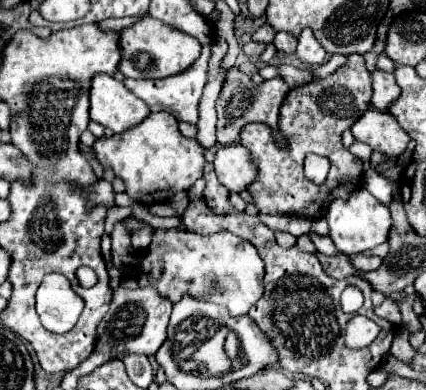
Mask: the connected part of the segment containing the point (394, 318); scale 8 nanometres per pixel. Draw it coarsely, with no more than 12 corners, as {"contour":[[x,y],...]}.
{"contour":[[385,299],[375,313],[395,325],[401,325],[399,305]]}

